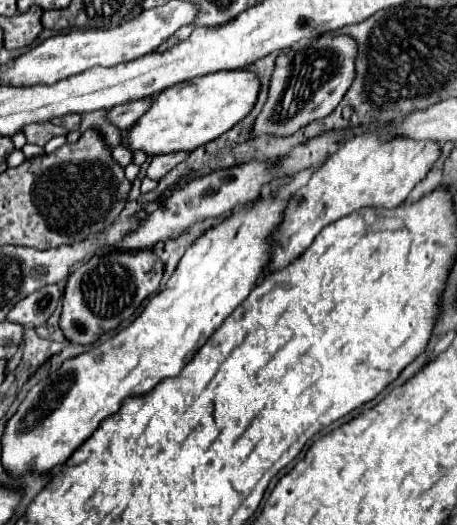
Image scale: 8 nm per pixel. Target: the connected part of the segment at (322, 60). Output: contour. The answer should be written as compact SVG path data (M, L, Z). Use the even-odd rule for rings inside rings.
M345 34L303 40L289 50L283 50L275 60L263 110L253 122L253 136L291 136L309 122L329 116L357 76L355 58L357 42Z

